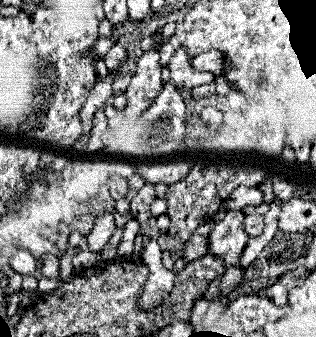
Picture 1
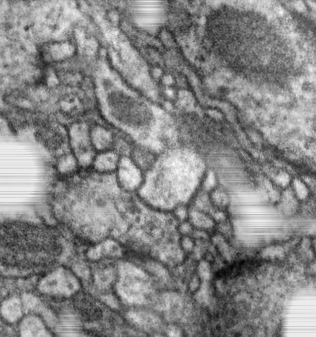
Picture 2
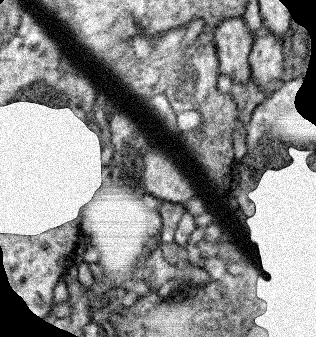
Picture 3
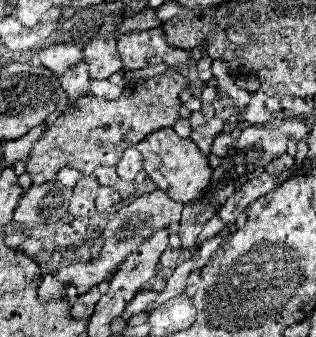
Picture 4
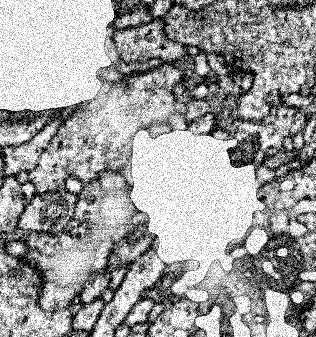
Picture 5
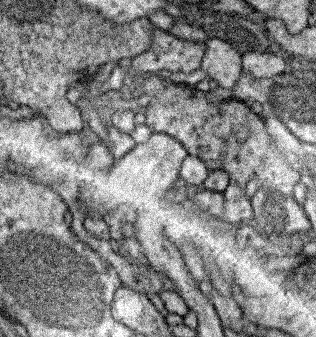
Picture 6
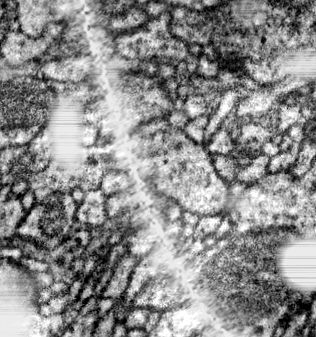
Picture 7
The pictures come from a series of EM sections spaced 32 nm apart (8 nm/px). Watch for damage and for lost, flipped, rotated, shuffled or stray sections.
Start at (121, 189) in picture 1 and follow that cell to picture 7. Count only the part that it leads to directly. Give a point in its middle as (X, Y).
(222, 143)

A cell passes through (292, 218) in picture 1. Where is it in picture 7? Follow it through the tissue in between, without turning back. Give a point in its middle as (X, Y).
(74, 69)

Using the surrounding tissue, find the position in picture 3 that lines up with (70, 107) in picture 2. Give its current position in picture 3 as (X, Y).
(147, 83)

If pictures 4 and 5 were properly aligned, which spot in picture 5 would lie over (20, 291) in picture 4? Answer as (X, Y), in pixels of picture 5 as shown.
(24, 297)

